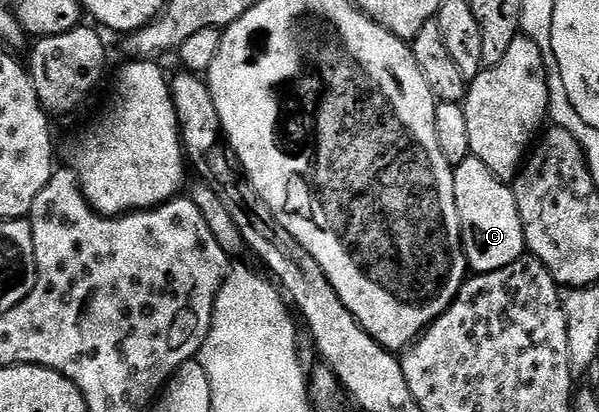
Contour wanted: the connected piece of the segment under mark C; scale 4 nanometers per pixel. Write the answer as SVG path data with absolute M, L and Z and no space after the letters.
M473 156L463 160L453 167L454 172L454 200L458 209L458 219L462 225L462 252L466 256L466 265L474 274L488 274L502 268L508 268L513 262L527 253L526 237L520 220L520 212L516 208L514 191L507 183L499 181L480 164L480 160Z

